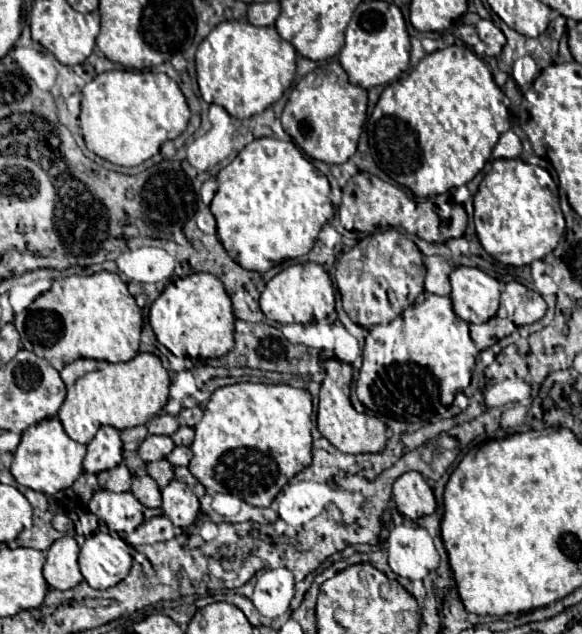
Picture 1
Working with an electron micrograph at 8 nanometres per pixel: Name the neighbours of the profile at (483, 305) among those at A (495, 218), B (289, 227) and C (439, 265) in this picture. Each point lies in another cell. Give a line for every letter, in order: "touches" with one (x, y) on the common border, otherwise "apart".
A: apart
B: apart
C: touches (450, 282)

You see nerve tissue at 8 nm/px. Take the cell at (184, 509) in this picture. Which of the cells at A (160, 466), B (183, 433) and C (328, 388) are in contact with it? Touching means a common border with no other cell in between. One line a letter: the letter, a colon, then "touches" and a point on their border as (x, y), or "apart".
A: touches (168, 484)
B: apart
C: apart

